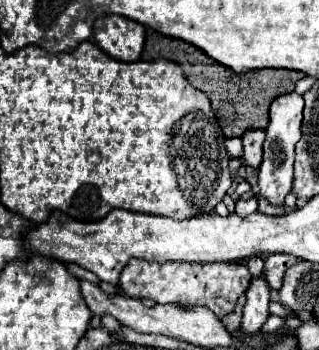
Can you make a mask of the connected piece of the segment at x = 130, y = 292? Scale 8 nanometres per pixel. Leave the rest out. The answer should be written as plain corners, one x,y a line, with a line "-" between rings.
132,259
120,273
118,287
132,299
152,299
156,303
174,303
180,307
208,307
218,319
232,313
238,297
248,289
250,273
240,263
148,263

